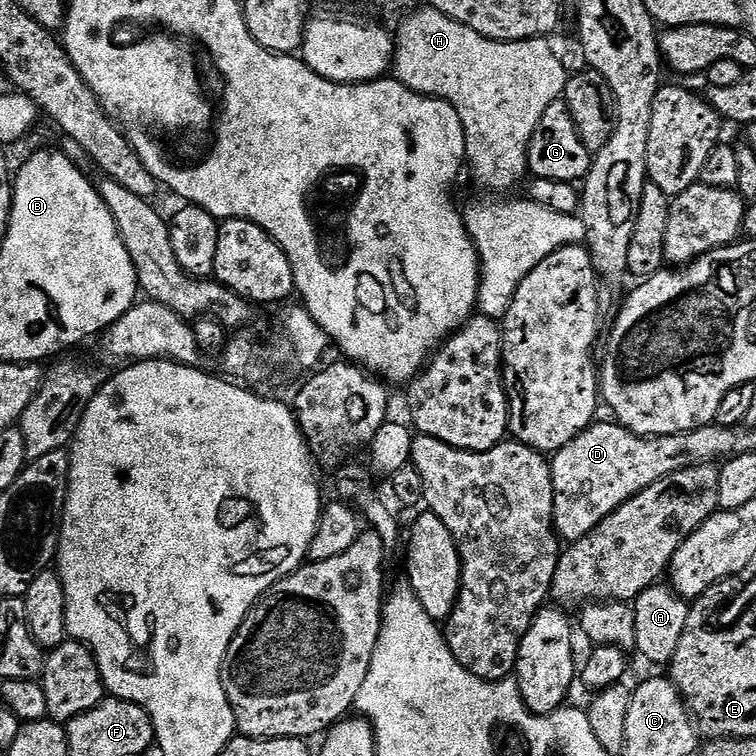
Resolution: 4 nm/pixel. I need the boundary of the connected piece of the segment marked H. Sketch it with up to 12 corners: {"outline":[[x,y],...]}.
{"outline":[[427,6],[391,71],[458,110],[466,168],[504,192],[569,69]]}

